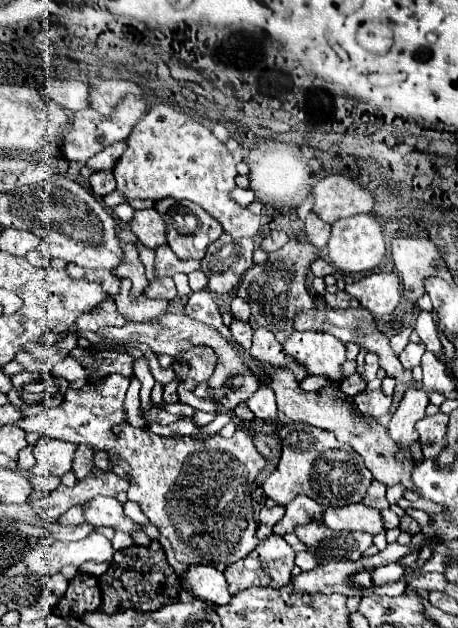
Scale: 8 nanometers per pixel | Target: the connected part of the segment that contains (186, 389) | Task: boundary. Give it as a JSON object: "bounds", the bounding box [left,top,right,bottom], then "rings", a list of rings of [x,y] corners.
{"bounds":[175,346,217,412],"rings":[[[193,346],[187,352],[179,354],[175,360],[189,364],[189,374],[185,378],[181,378],[179,380],[179,386],[177,386],[179,400],[183,404],[193,406],[195,410],[201,410],[201,412],[215,412],[217,410],[217,404],[213,400],[197,398],[193,394],[193,388],[197,384],[209,380],[209,376],[213,374],[215,364],[217,364],[215,352],[211,352],[211,348],[207,348],[207,346]]]}

